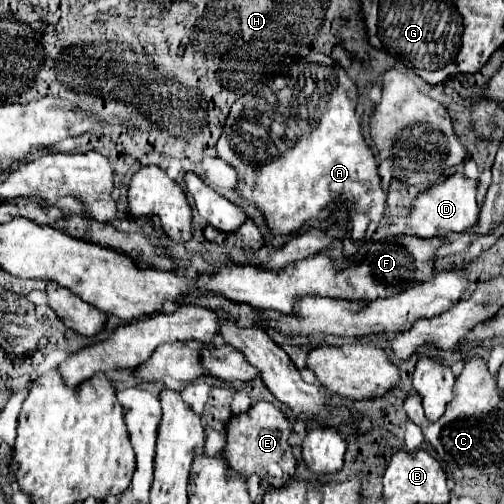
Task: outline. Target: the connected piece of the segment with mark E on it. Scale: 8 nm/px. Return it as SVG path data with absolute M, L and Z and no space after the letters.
M260 401L254 407L250 407L246 413L240 413L232 417L226 425L228 431L228 443L224 447L224 455L232 467L232 471L250 477L252 473L258 473L264 481L268 481L274 487L282 487L294 477L296 471L296 457L288 443L288 437L292 433L292 423L280 411L268 401Z

